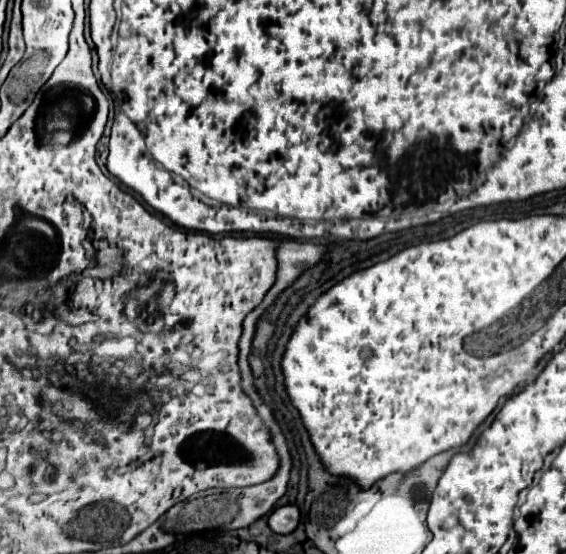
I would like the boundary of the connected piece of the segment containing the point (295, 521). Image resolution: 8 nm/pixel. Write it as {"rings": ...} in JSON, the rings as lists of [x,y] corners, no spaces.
{"rings":[[[288,504],[288,506],[276,508],[270,514],[268,524],[276,534],[290,534],[300,524],[300,508],[296,504]]]}

